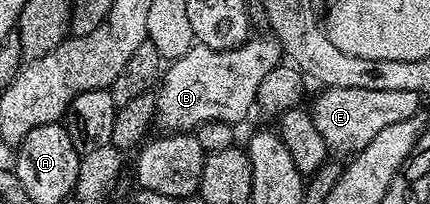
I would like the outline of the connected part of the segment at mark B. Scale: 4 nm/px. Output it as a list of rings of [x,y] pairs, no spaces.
[[[271,37],[248,39],[234,49],[214,50],[194,44],[165,69],[156,90],[155,125],[167,133],[195,131],[202,123],[239,125],[255,107],[259,86],[269,72],[281,65],[283,50]]]

